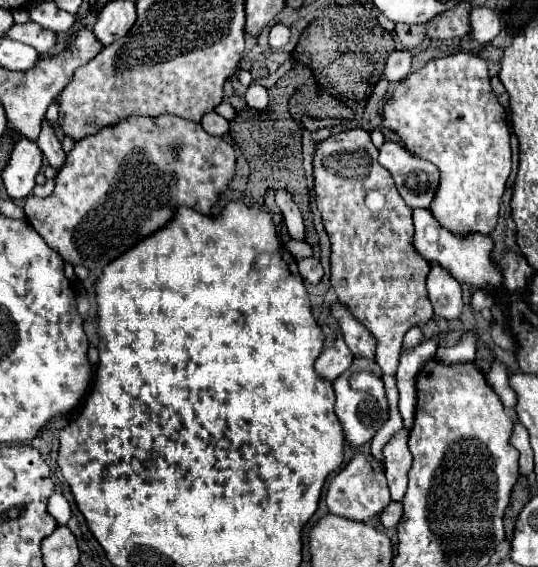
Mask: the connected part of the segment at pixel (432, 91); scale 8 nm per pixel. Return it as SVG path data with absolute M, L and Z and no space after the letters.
M456 53L428 61L422 69L410 73L398 83L392 99L384 107L384 127L398 133L412 153L434 163L440 169L440 187L432 201L432 215L454 235L488 235L498 221L500 197L512 171L510 129L506 109L498 103L488 77L486 61L472 53Z

